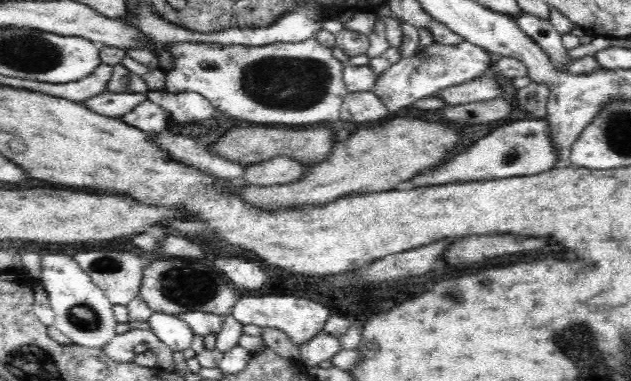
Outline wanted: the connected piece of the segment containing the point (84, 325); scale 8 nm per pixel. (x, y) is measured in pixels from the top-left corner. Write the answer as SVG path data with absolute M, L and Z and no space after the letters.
M64 254L42 255L40 283L50 299L50 307L55 313L56 326L60 332L68 336L72 345L102 349L116 336L116 326L119 324L113 314L113 303L103 294L90 275L80 269L73 256Z

